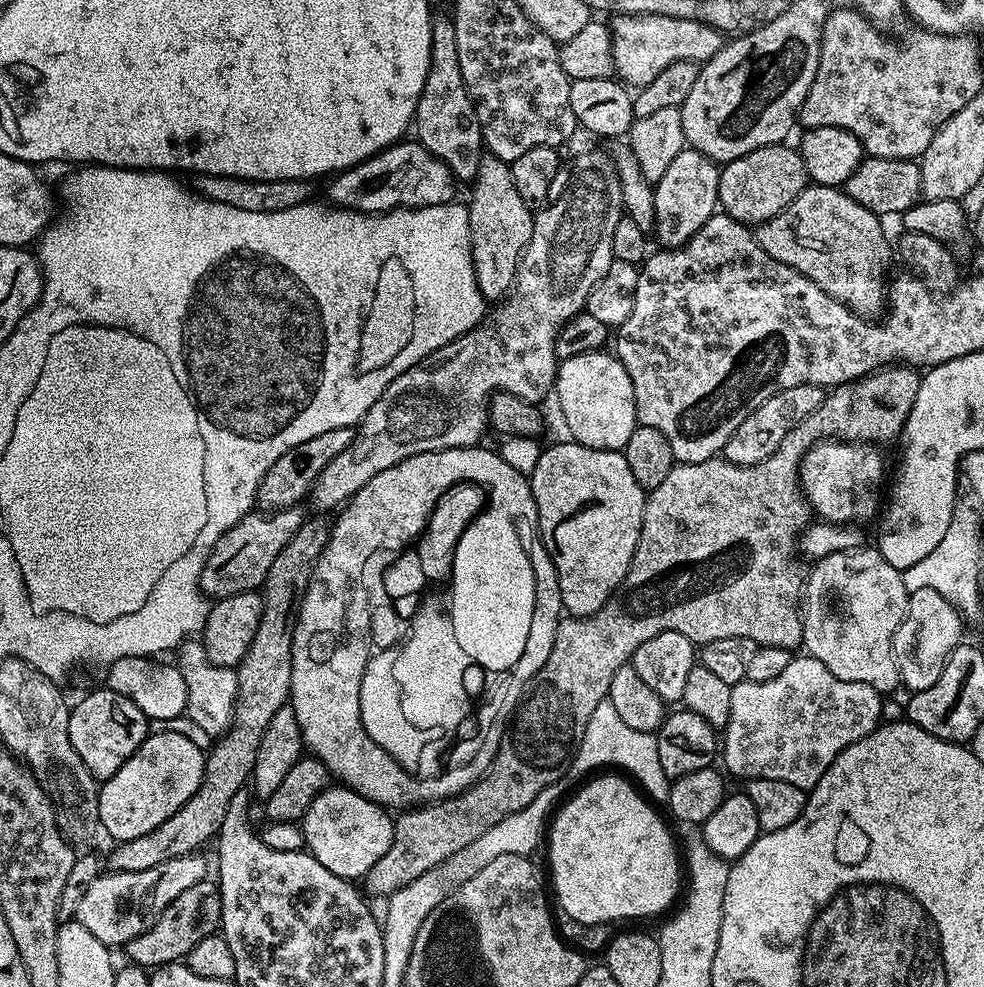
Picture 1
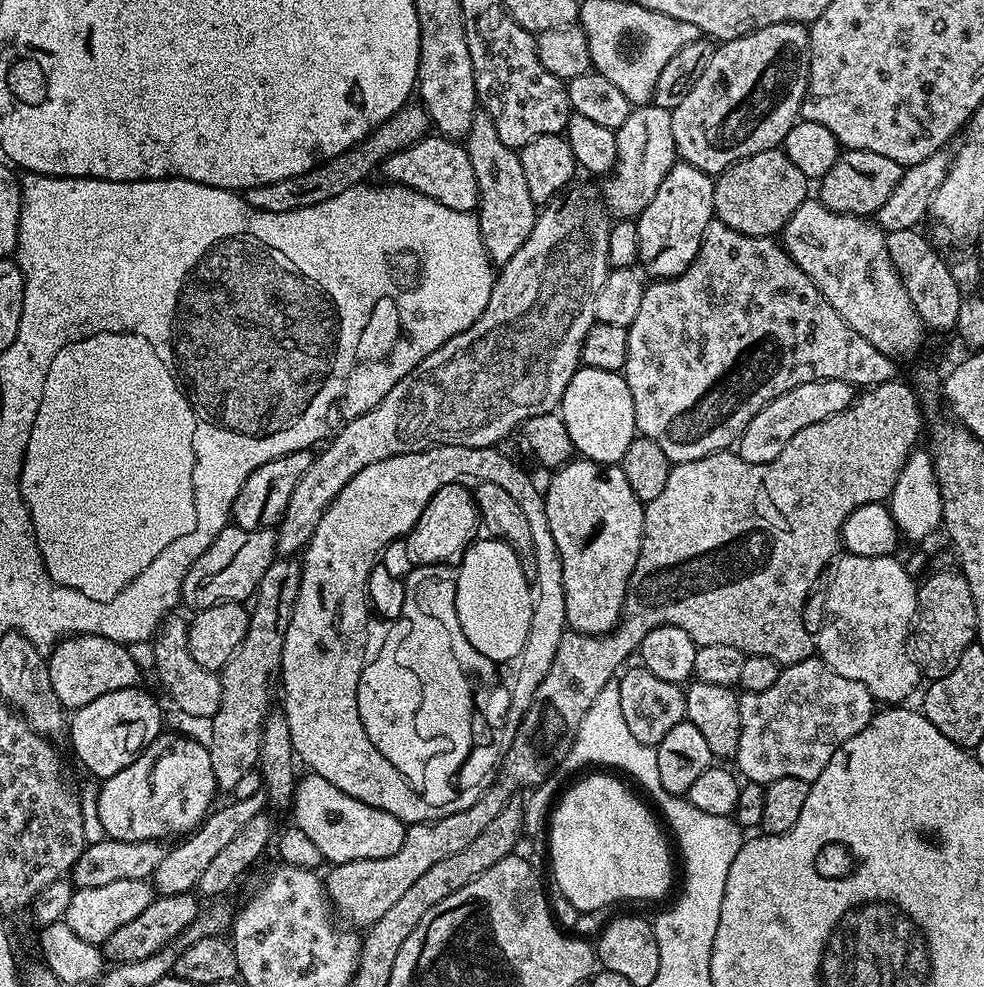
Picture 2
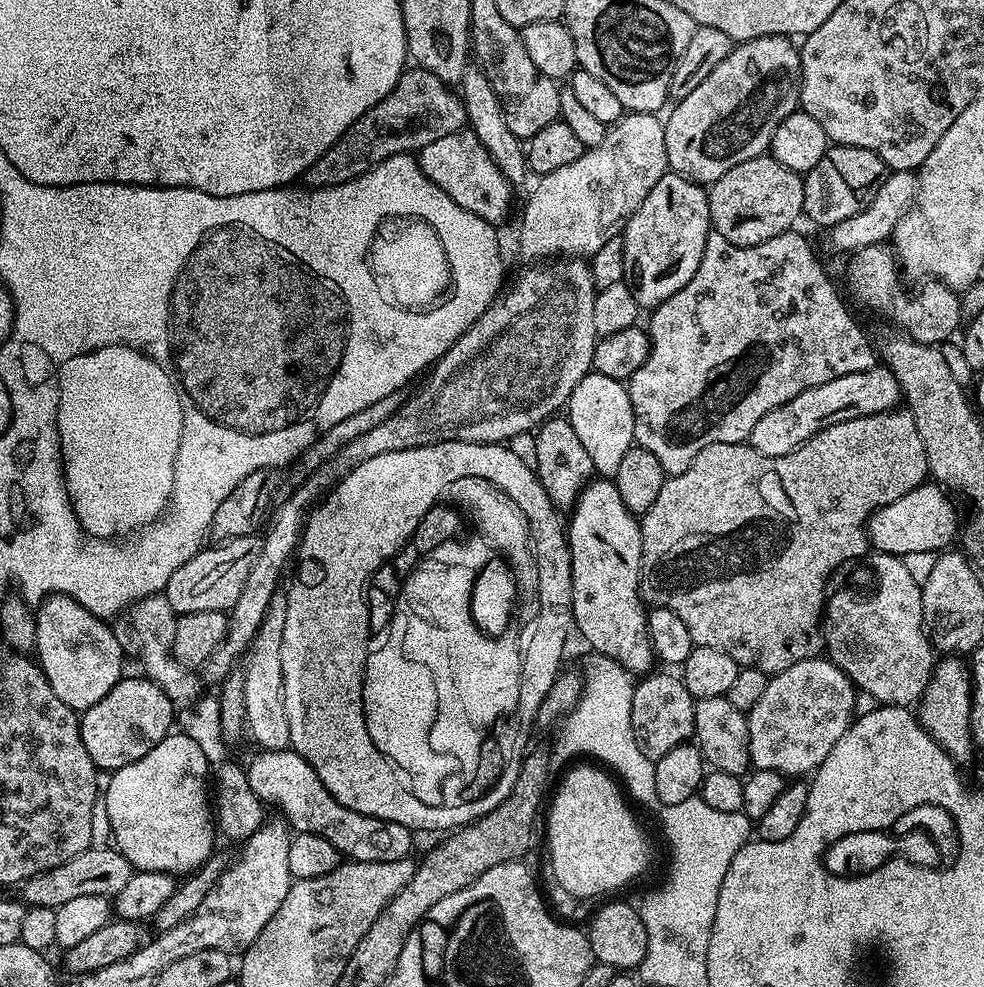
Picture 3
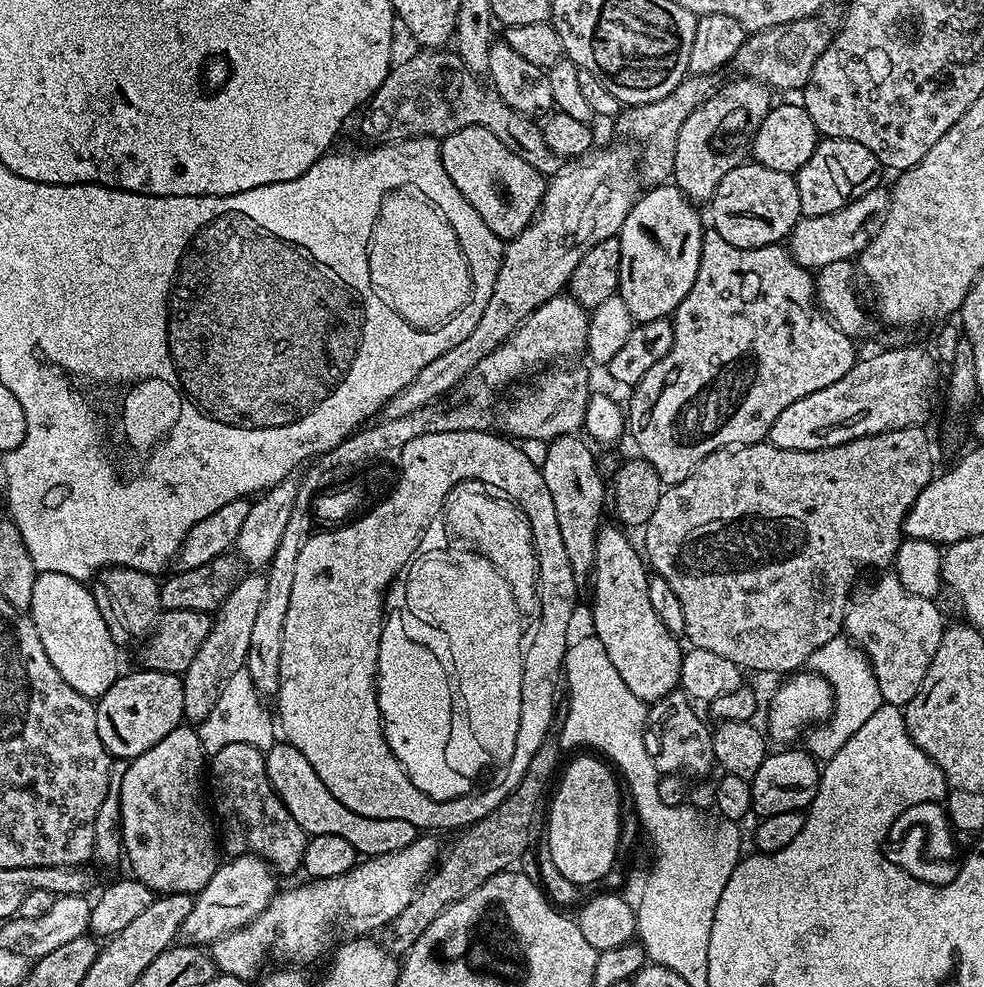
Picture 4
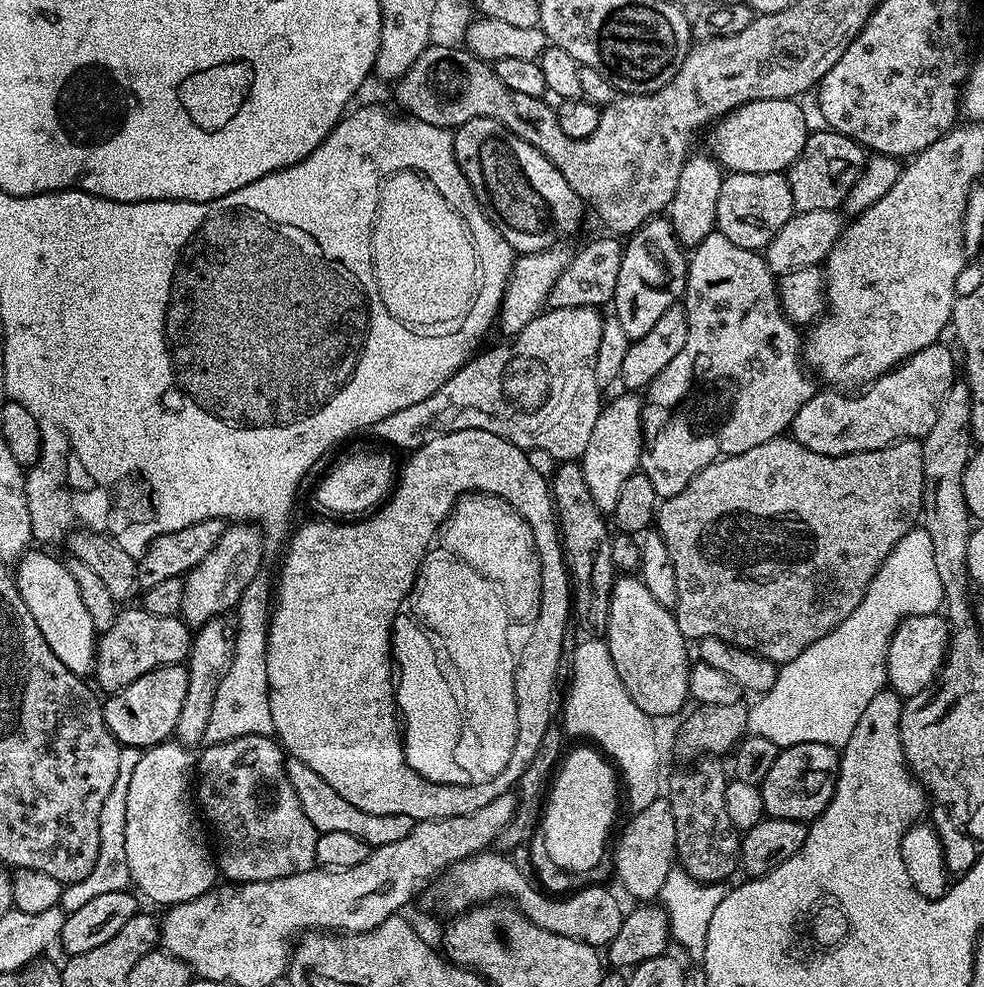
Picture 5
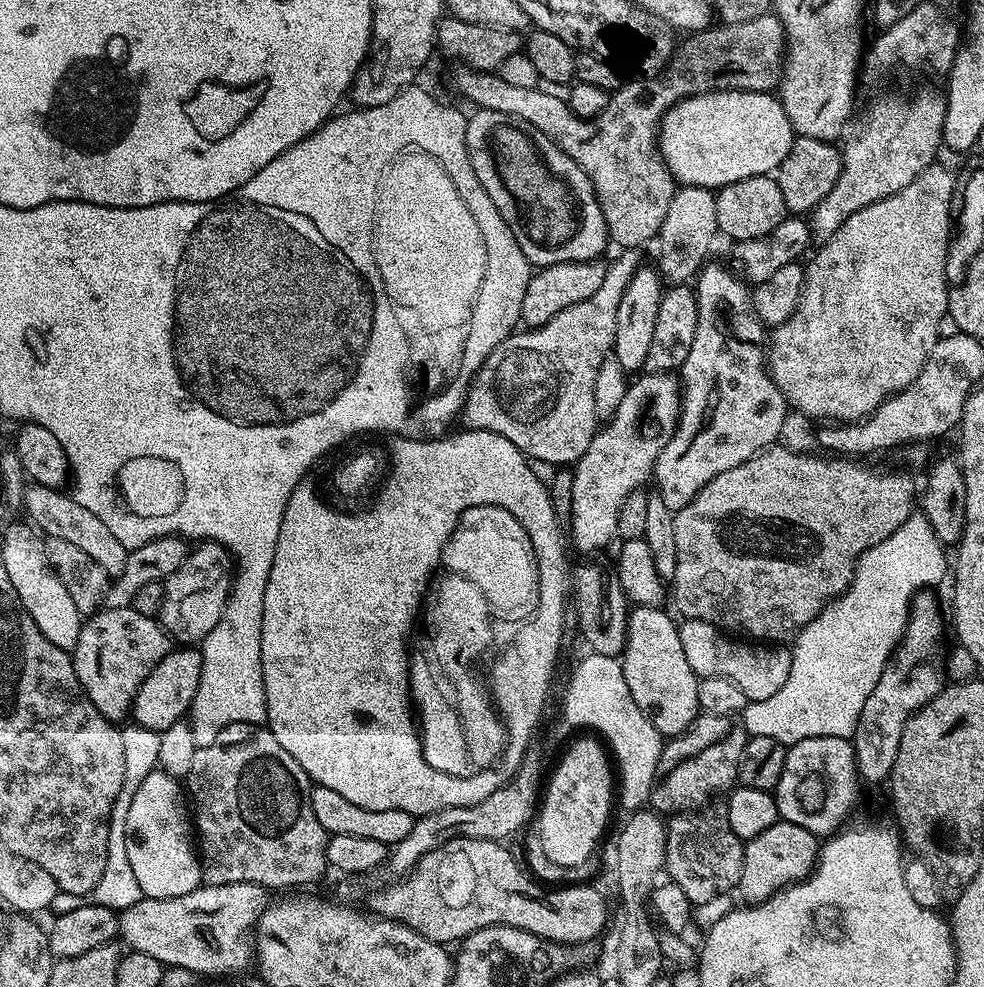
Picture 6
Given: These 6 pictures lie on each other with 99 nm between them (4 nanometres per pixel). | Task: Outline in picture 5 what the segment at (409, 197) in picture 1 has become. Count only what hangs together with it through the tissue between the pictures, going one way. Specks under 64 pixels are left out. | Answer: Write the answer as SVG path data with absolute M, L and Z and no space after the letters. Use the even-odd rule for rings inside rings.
M479 116L455 129L454 154L458 158L458 166L462 166L462 174L466 174L472 184L478 202L491 216L502 238L510 242L518 254L529 251L530 246L537 251L557 247L563 241L560 240L563 236L573 232L584 209L579 194L572 189L570 182L566 182L566 178L562 178L562 170L558 170L558 166L554 166L554 162L550 162L542 150L518 138L518 134L502 126L502 122Z

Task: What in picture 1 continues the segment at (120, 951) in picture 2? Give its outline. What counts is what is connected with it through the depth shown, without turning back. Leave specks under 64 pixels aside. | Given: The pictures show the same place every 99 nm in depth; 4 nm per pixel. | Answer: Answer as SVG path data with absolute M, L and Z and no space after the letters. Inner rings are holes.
M205 878L194 882L190 890L182 890L174 902L166 906L156 922L138 938L134 938L126 946L127 959L131 963L145 970L155 970L183 961L202 942L202 938L213 935L220 927L220 915L222 914L222 898L220 886L215 879Z

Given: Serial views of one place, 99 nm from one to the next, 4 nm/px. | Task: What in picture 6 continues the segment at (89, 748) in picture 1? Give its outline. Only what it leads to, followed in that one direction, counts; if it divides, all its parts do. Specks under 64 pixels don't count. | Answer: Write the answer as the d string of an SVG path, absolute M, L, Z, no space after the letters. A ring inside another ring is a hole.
M176 646L172 651L150 670L146 682L138 690L132 703L131 719L143 728L155 732L165 732L174 722L185 719L189 715L194 694L198 690L198 682L202 678L202 654L196 646Z

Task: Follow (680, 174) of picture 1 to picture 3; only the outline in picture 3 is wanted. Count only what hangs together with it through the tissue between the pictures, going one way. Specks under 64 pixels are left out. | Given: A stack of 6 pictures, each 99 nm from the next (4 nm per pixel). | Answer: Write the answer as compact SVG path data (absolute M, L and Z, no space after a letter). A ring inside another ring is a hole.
M665 174L654 186L654 190L646 194L642 206L638 206L622 233L626 254L623 283L634 294L641 309L651 310L658 307L666 302L666 298L678 294L678 290L682 290L682 286L686 286L690 278L694 278L694 270L698 270L698 262L702 262L711 222L707 191L684 176Z

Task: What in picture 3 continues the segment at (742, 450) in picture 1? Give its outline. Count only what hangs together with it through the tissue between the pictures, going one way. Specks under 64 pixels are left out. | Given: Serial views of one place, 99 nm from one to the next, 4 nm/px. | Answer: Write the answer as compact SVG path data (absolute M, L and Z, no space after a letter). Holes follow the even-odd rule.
M877 366L865 372L855 372L834 378L822 386L814 386L810 390L802 390L790 402L762 414L762 419L754 425L754 430L749 434L747 443L752 449L763 456L785 456L805 444L814 434L834 426L838 422L850 422L854 418L862 418L879 412L891 412L901 403L900 387L894 378L894 374L886 366Z

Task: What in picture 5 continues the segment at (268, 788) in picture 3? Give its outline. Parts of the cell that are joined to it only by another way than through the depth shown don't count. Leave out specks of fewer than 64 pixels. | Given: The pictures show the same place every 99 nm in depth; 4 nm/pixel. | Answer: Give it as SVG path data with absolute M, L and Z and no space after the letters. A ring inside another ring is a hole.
M289 759L288 777L294 786L294 792L298 794L298 802L302 802L302 810L306 810L306 818L314 822L317 833L321 832L340 832L354 834L354 838L362 838L372 848L386 846L390 842L398 842L401 838L406 838L410 834L413 820L406 818L406 814L366 814L366 810L358 810L358 806L350 806L330 782L322 782L306 762L298 762Z

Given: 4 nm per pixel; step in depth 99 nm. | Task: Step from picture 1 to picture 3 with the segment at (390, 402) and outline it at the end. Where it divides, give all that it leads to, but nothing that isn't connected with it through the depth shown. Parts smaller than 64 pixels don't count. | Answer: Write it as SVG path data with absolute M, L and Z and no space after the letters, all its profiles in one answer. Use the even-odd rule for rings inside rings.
M556 258L551 262L536 262L528 266L511 284L512 281L501 291L495 302L472 323L470 330L466 330L466 334L462 334L462 338L458 338L454 346L446 350L444 357L432 365L423 377L424 385L409 400L407 397L393 416L386 418L386 422L379 426L374 426L374 430L366 430L362 438L354 438L354 442L342 446L342 450L336 452L334 462L324 464L303 484L295 485L291 489L292 493L277 510L275 507L270 523L263 529L258 559L254 561L254 567L246 577L246 586L242 586L238 602L234 602L234 606L227 613L226 638L204 663L202 680L205 685L223 684L224 679L237 667L248 644L256 636L256 630L270 606L270 598L274 598L274 594L281 587L280 575L283 574L284 567L287 564L289 567L290 561L297 555L310 509L321 499L325 490L331 489L337 483L341 474L355 469L352 468L355 464L363 465L370 458L378 458L378 454L390 454L390 450L410 450L451 440L487 444L507 442L514 434L532 432L539 428L545 420L557 415L567 405L574 386L578 386L578 382L582 382L582 378L592 371L592 359L598 339L594 330L594 298L598 289L589 261L584 258Z

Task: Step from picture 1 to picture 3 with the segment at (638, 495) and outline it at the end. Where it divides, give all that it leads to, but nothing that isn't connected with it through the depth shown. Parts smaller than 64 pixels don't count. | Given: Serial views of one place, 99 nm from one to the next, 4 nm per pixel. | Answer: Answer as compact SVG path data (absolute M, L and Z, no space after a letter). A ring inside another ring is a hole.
M596 478L589 482L580 491L580 497L572 506L570 515L566 520L566 531L574 574L572 622L575 631L578 636L580 632L581 638L592 647L593 653L614 658L633 674L651 673L654 653L652 640L648 637L648 612L640 598L640 520L628 509L626 502L622 502L622 494L618 494L615 483L608 478Z

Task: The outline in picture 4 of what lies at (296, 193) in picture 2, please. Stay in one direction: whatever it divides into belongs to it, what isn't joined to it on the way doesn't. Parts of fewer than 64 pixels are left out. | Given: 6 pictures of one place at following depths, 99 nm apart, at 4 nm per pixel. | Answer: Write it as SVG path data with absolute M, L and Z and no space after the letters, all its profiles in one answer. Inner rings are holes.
M420 50L417 53L401 64L400 61L393 63L382 86L378 86L363 109L364 121L360 124L360 132L372 140L368 142L379 146L397 144L399 140L415 136L443 138L477 124L490 130L502 146L514 150L522 162L530 162L530 166L544 173L545 177L551 178L560 171L562 161L550 146L546 146L543 127L533 117L506 106L495 88L486 86L485 81L470 71L455 51Z

